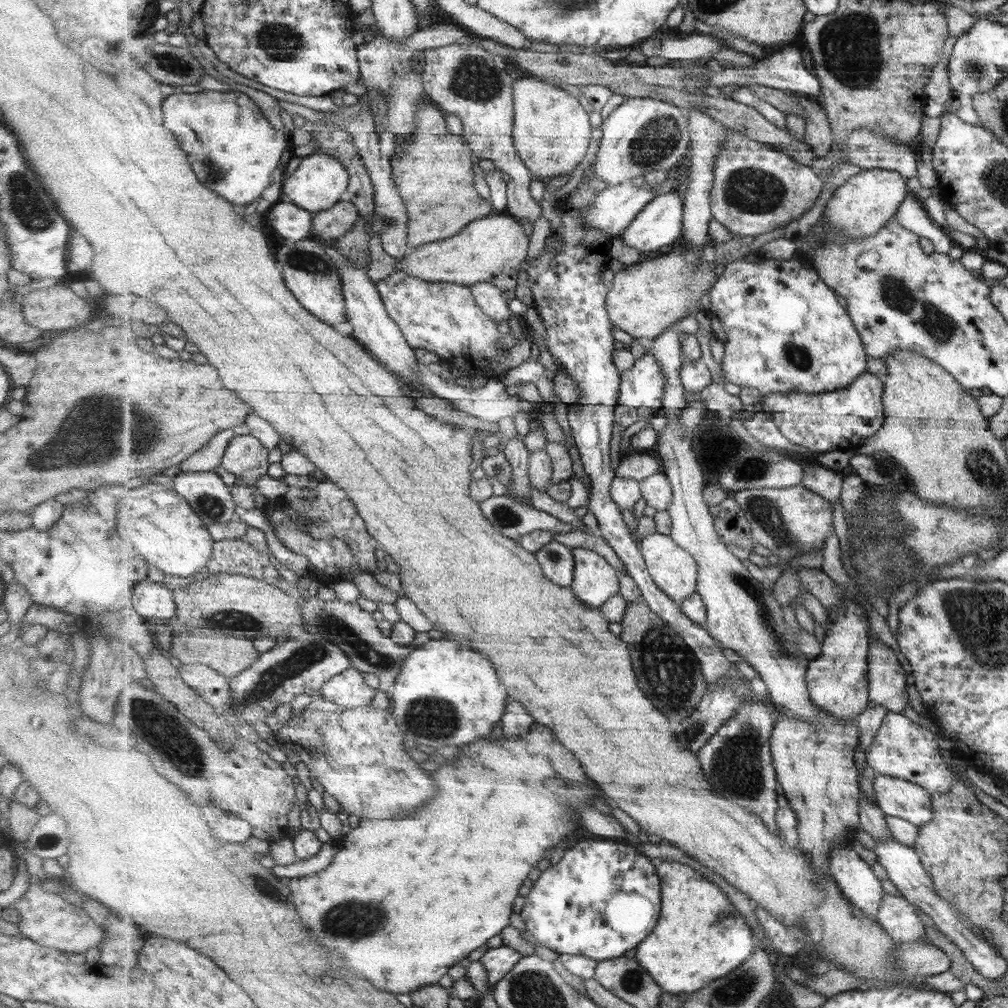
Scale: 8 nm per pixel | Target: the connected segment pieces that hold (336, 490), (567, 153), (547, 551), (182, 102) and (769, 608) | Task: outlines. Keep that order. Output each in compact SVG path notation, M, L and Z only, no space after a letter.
M286 474L283 478L289 490L282 496L284 504L290 506L304 518L306 523L302 526L315 540L327 540L328 538L340 538L350 546L353 556L357 559L358 565L368 573L377 570L377 556L375 552L380 543L370 535L367 530L367 523L359 514L357 505L347 496L343 490L331 481L319 481L312 476L295 476Z
M532 77L516 79L514 99L514 143L532 176L546 181L562 174L571 175L585 160L591 146L593 126L589 122L589 112L585 112L577 97L563 88Z
M551 541L539 549L536 556L544 573L561 586L570 587L575 576L575 557L573 551L561 542Z
M202 90L196 93L173 93L163 101L163 112L165 120L161 120L161 124L171 126L169 130L179 134L183 150L191 154L191 164L195 166L199 178L203 178L203 184L211 186L211 190L217 194L223 194L223 198L239 206L239 209L259 200L263 192L273 184L273 174L283 168L283 155L287 154L285 150L290 143L289 135L283 134L282 130L275 130L255 100L243 92Z
M681 323L675 324L671 329L667 330L665 335L661 335L659 339L652 341L648 349L661 364L661 370L667 375L667 391L663 397L663 408L668 418L668 425L659 432L657 441L657 452L661 457L664 474L670 478L674 489L674 501L666 511L670 515L672 527L671 538L675 539L679 546L682 546L695 560L698 562L698 593L703 596L706 611L708 612L708 631L715 640L719 641L722 647L730 648L736 654L741 656L754 670L760 675L768 689L767 697L773 703L774 708L779 711L793 713L799 720L803 722L814 722L818 718L818 714L822 711L818 706L815 706L810 697L808 682L806 679L808 664L808 656L800 649L800 646L794 639L790 627L783 618L783 606L775 600L773 592L769 588L765 588L761 582L757 582L749 570L747 563L742 559L737 558L728 546L722 542L718 531L714 525L714 514L711 514L708 502L703 500L703 488L705 488L705 474L701 470L701 464L695 456L695 452L691 450L691 437L685 435L683 430L679 431L679 414L683 408L690 406L687 403L687 390L683 385L681 378L681 370L683 364L687 362L687 358L683 356L683 338L688 335Z

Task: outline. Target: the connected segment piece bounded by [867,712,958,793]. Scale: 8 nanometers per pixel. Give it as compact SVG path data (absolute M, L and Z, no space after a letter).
M887 713L874 743L867 752L867 762L877 774L896 776L919 783L919 786L924 786L931 793L949 792L958 774L951 771L951 767L943 760L941 748L937 744L938 737L933 731L919 726L902 713Z

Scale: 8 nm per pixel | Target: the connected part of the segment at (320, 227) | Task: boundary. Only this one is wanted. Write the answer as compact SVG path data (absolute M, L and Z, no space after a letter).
M344 199L329 210L315 213L312 237L322 243L334 241L347 234L359 220L359 210L353 202Z

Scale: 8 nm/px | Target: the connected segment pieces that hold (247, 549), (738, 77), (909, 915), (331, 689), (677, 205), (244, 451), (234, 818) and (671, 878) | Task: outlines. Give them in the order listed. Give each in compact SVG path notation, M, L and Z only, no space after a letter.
M240 539L217 541L207 568L210 573L240 574L273 585L281 578L267 553L258 551L252 544Z
M788 45L779 51L774 50L768 54L765 59L758 61L751 68L724 67L723 70L709 71L706 76L710 78L710 85L721 88L729 86L729 84L737 84L739 87L747 87L750 82L761 84L763 86L773 87L784 91L801 93L803 95L815 96L816 99L821 98L822 84L817 78L815 72L805 69L803 61L800 60L800 50L796 47Z
M886 894L878 912L878 922L899 944L919 941L927 932L917 910L901 894Z
M353 667L326 682L321 690L324 698L345 708L367 706L374 702L375 694L377 694L376 688L365 682L363 672Z
M673 190L654 198L622 233L620 243L639 252L675 246L684 234L683 195Z
M235 435L226 448L222 466L250 486L256 480L267 476L269 470L269 450L259 438L248 435Z
M211 804L202 808L202 814L213 830L213 834L223 842L246 844L247 840L254 836L251 824L233 812L227 812L227 810Z
M662 861L656 868L662 879L663 918L655 934L636 949L635 958L665 992L674 995L697 992L753 956L761 944L717 884L681 862Z

